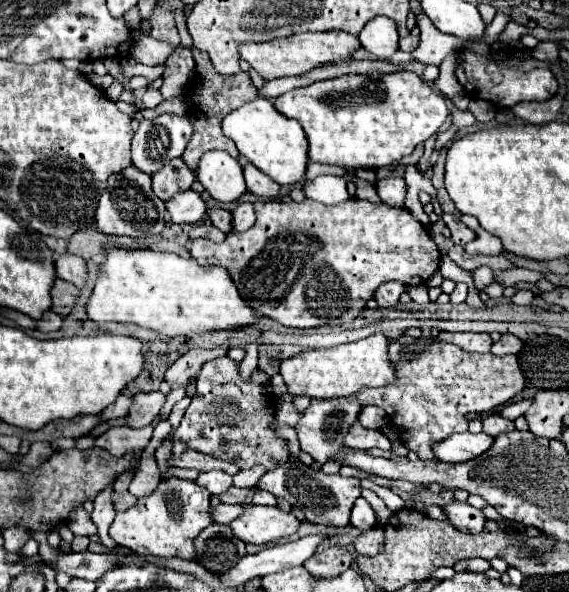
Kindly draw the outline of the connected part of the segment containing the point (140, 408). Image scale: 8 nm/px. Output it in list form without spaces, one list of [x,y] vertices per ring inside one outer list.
[[[160,391],[132,395],[132,407],[128,409],[126,425],[130,425],[130,427],[150,425],[160,415],[164,401],[166,401],[166,397]]]

